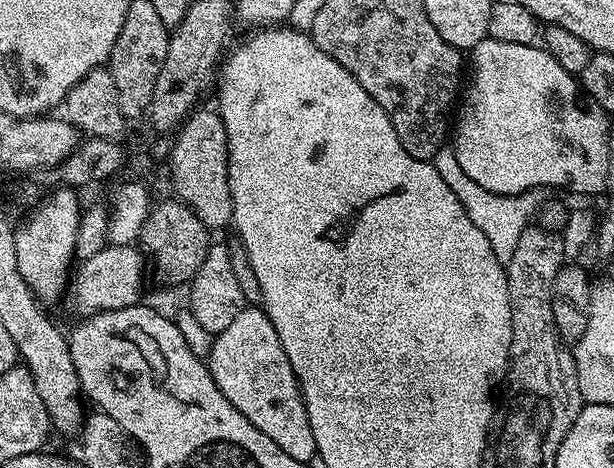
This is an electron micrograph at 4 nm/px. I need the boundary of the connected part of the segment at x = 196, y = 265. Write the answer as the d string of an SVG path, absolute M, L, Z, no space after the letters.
M169 196L166 202L161 202L158 206L156 203L150 209L141 229L139 246L151 263L151 274L153 270L154 276L163 285L184 287L192 283L195 272L199 272L203 260L207 260L207 252L211 245L209 237L209 227L203 224L203 220L199 220L199 216L195 216L193 209L186 202Z

